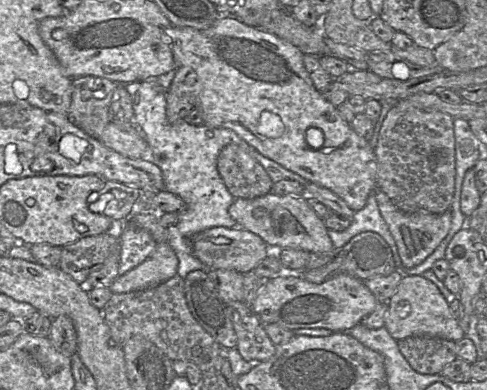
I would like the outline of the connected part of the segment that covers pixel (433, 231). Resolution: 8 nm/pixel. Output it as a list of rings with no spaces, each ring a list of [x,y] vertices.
[[[377,189],[375,193],[380,213],[395,240],[403,267],[409,269],[420,265],[449,233],[452,222],[451,208],[442,214],[426,211],[407,213],[398,209],[383,191]]]

